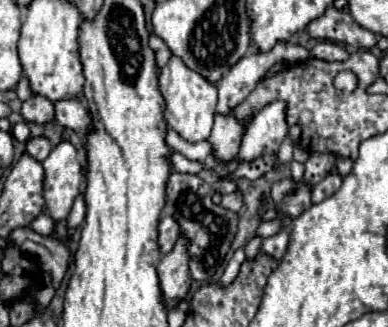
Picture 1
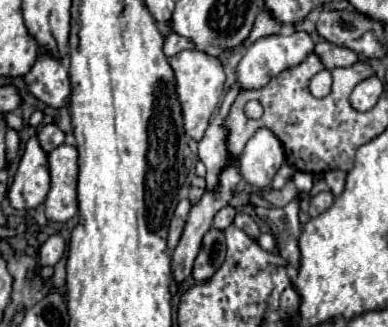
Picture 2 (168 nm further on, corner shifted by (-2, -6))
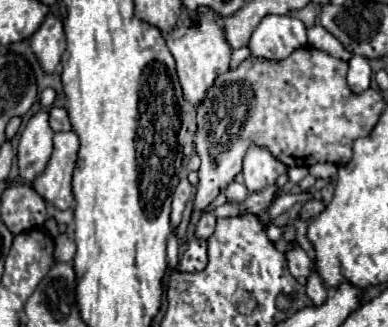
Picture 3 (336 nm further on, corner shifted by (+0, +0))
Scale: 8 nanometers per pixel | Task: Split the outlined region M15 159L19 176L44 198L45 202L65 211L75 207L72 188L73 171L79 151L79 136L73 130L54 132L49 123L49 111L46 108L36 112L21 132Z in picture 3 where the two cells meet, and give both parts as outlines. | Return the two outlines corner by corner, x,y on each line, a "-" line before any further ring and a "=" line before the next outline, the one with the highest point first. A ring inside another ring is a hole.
46,108
36,112
21,132
15,159
19,176
25,183
31,183
48,165
53,151
55,132
49,123
49,111
=
55,132
48,165
31,182
45,202
61,211
75,207
72,178
78,151
79,136
76,132

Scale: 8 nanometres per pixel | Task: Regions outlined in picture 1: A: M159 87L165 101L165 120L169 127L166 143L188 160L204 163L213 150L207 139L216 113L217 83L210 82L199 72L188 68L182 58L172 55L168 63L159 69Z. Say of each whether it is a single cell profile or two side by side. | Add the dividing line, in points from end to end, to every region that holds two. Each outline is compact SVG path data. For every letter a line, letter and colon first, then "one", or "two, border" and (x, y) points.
A: two, border (169, 128), (171, 127), (179, 137), (188, 141), (206, 141)

